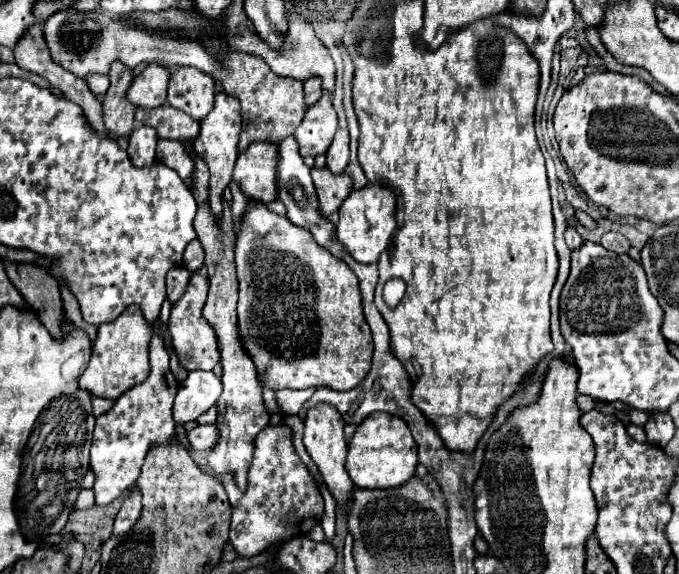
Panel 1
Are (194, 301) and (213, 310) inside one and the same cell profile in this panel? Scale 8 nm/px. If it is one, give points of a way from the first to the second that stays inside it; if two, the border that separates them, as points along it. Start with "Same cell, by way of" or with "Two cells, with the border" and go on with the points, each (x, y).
Two cells, with the border (203, 271), (206, 273), (209, 281), (209, 291), (202, 315), (209, 323), (209, 326), (212, 326), (213, 332), (216, 332), (217, 348), (219, 350)

